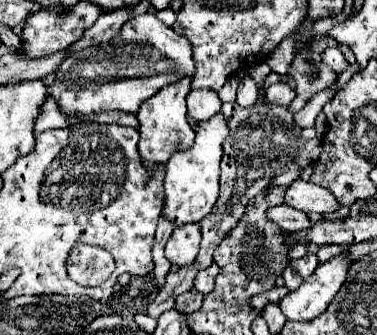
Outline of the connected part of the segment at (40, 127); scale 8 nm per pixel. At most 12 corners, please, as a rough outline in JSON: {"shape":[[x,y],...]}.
{"shape":[[48,97],[40,117],[36,133],[70,127],[76,121],[64,121],[56,109],[56,101]]}

